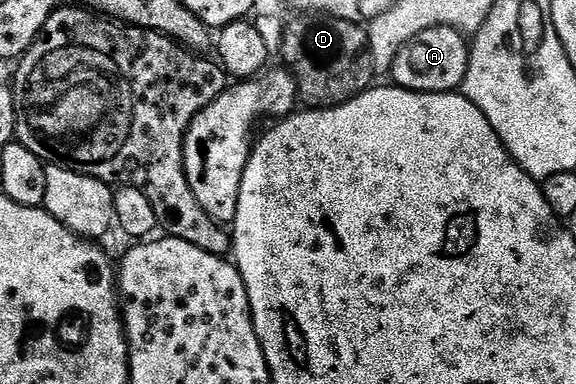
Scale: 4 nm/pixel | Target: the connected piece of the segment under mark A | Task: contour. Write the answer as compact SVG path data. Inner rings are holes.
M435 27L418 33L394 57L390 79L397 87L422 93L452 93L463 84L468 68L470 43L459 31L449 27Z

